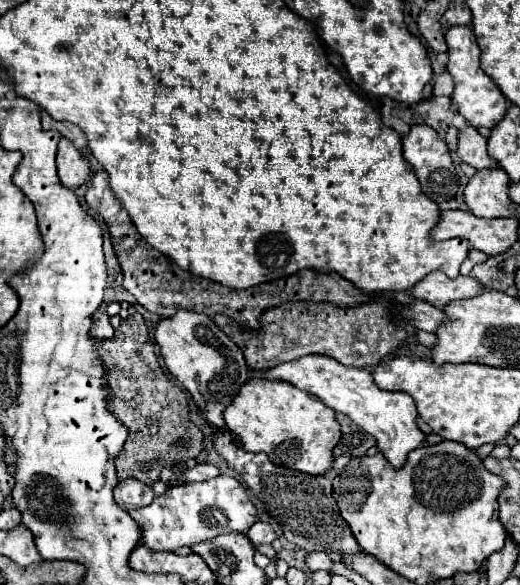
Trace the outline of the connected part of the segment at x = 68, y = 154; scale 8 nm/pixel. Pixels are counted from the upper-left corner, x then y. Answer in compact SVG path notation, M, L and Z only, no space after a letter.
M67 138L59 140L57 150L57 170L59 180L65 188L79 188L89 178L89 162L83 152L79 152Z

